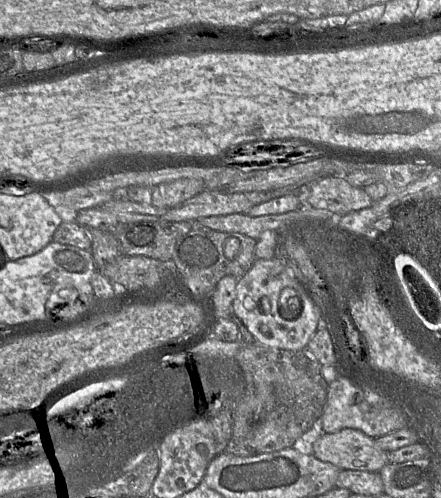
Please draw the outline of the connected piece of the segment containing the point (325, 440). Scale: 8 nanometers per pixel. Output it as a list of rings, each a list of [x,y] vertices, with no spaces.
[[[345,428],[335,433],[324,433],[313,444],[313,455],[341,470],[380,472],[387,465],[387,452],[357,429]]]

